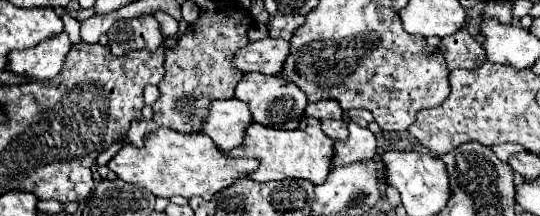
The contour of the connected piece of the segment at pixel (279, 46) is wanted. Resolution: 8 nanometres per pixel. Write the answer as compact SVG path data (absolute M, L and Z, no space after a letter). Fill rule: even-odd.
M264 38L240 48L234 54L232 64L244 74L248 72L280 74L280 68L284 66L286 56L288 56L288 42Z

